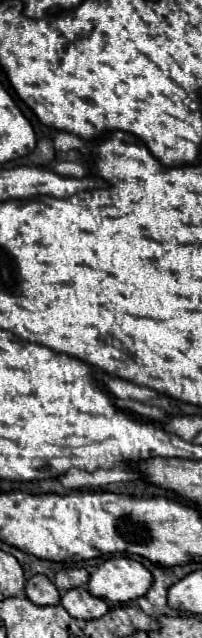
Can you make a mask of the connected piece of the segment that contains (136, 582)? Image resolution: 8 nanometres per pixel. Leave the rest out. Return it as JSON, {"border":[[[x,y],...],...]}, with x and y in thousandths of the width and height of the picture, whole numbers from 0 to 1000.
{"border":[[[653,875],[515,878],[436,909],[436,928],[525,944],[634,944],[713,934],[752,918],[752,900]]]}

